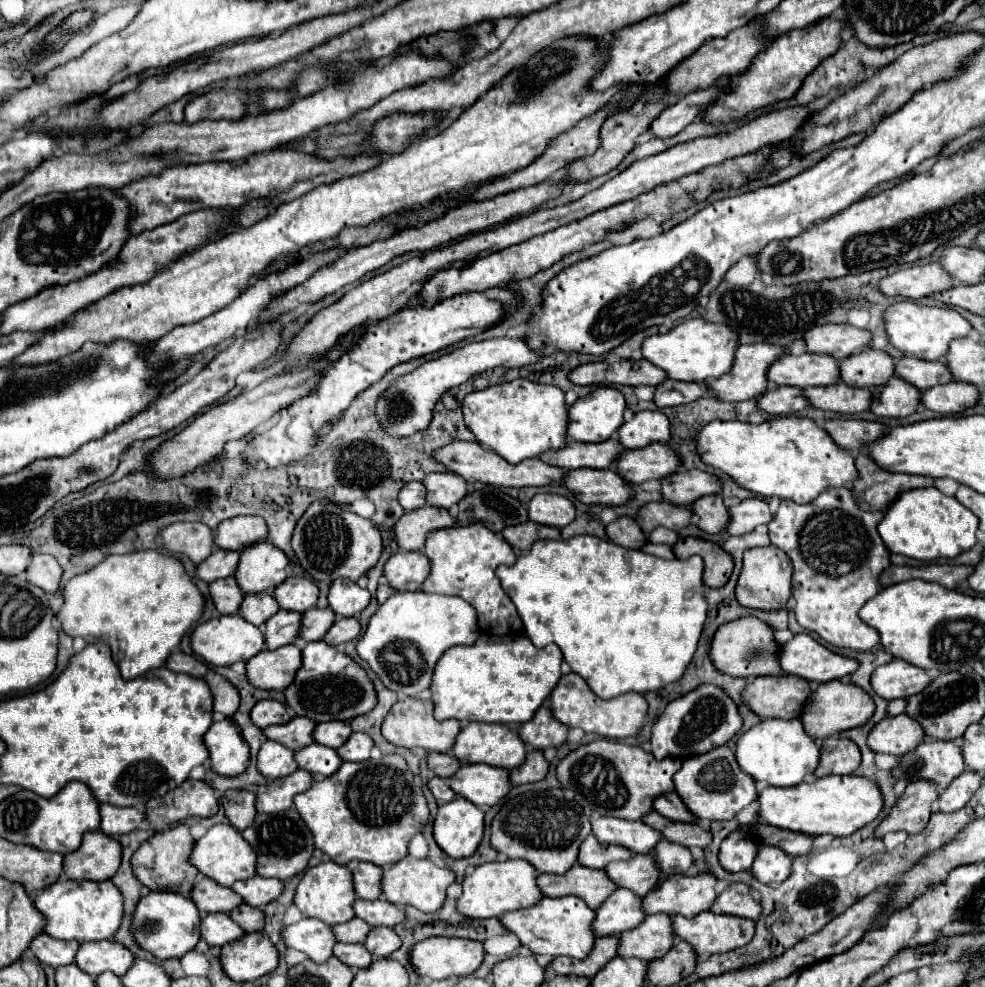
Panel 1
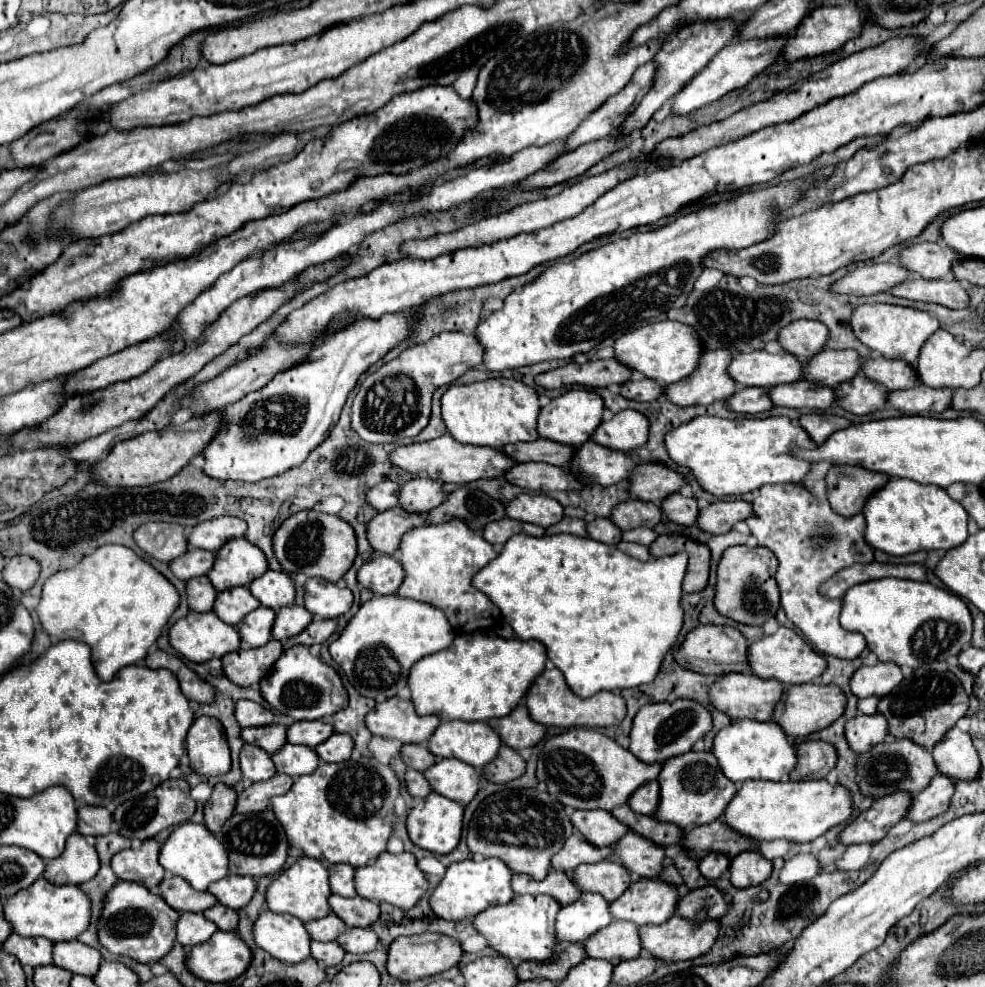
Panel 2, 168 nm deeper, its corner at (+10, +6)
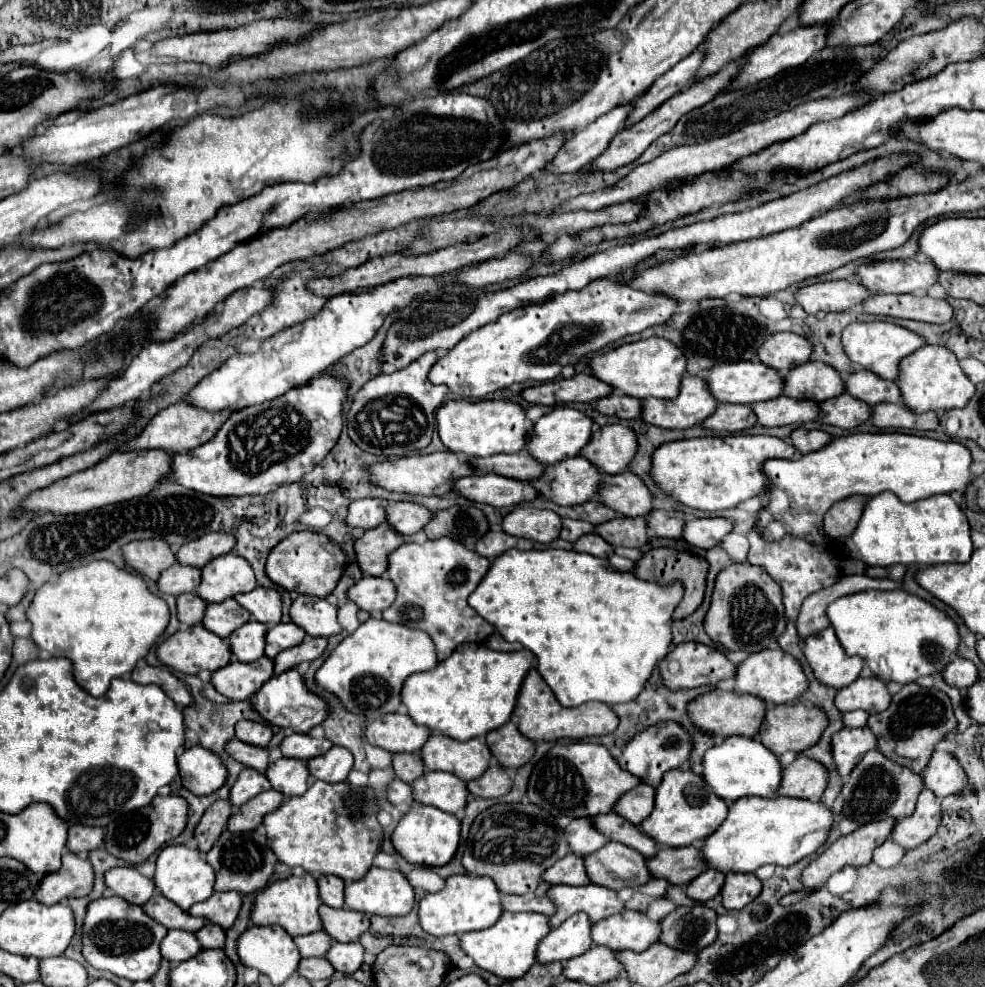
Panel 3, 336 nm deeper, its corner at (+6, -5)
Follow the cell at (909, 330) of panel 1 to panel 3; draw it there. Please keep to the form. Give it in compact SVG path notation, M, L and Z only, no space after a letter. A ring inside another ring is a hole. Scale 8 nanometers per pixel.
M871 321L871 323L851 323L849 327L843 329L841 335L841 343L843 343L843 351L847 353L847 357L861 365L863 369L875 373L881 379L889 379L893 381L899 375L899 361L903 357L907 357L909 353L917 351L919 347L925 345L925 339L911 333L905 327L899 327L895 323L887 323L887 321Z

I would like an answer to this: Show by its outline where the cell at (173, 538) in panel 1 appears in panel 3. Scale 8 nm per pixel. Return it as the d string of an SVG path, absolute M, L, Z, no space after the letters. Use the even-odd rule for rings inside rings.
M147 539L147 541L131 541L123 545L123 557L127 567L137 571L143 577L153 581L159 579L159 573L171 567L177 559L169 545L161 539Z

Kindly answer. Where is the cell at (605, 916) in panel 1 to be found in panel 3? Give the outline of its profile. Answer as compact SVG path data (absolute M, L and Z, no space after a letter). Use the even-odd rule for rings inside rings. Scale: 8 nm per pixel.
M577 913L563 921L559 929L553 929L543 937L537 949L537 963L547 965L551 961L569 961L591 949L591 923L585 913Z

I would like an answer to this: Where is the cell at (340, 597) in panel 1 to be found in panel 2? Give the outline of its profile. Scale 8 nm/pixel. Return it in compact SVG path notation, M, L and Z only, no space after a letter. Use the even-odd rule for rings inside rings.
M309 578L305 584L305 608L321 618L337 618L353 606L353 592L321 578Z

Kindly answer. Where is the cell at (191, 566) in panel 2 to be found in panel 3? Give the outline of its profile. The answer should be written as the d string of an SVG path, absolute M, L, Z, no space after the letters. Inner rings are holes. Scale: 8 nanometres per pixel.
M179 563L171 565L169 569L165 569L157 581L157 587L161 593L167 595L181 595L181 593L191 593L201 581L199 569L195 567L183 567Z

